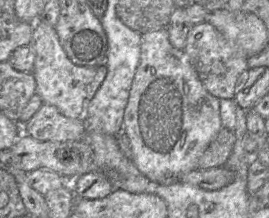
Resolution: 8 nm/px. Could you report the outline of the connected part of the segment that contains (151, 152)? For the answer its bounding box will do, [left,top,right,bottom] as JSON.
[123,28,222,184]

